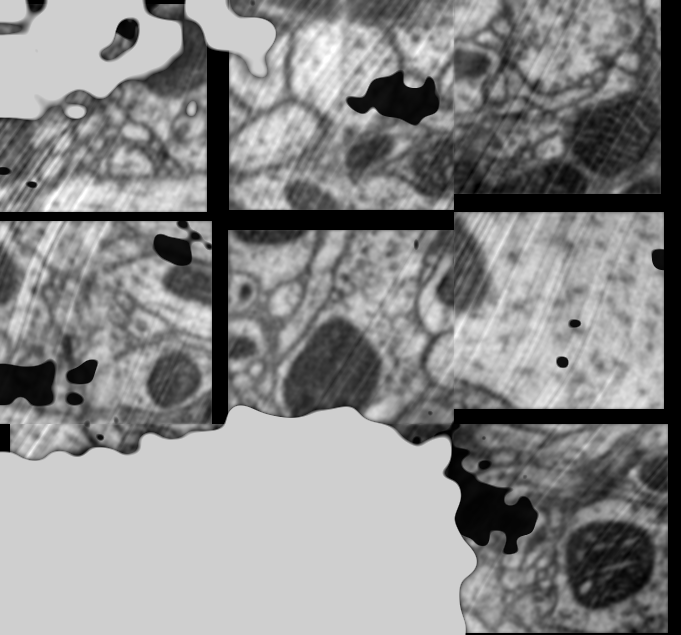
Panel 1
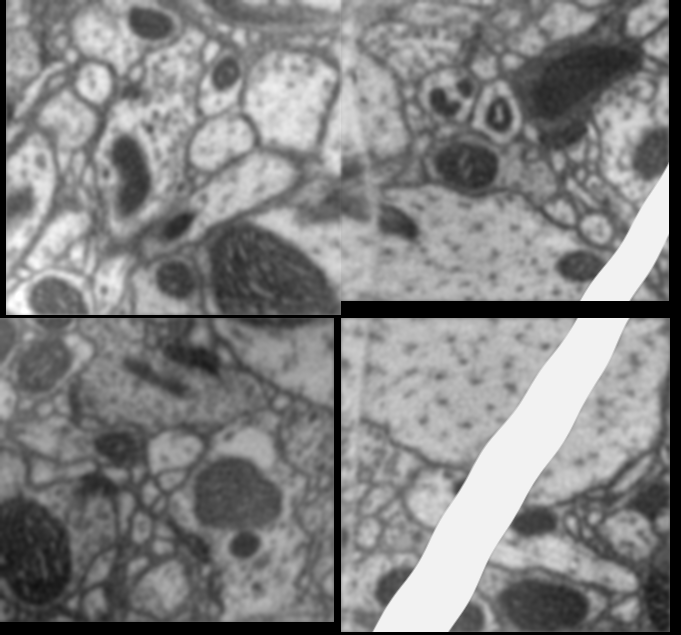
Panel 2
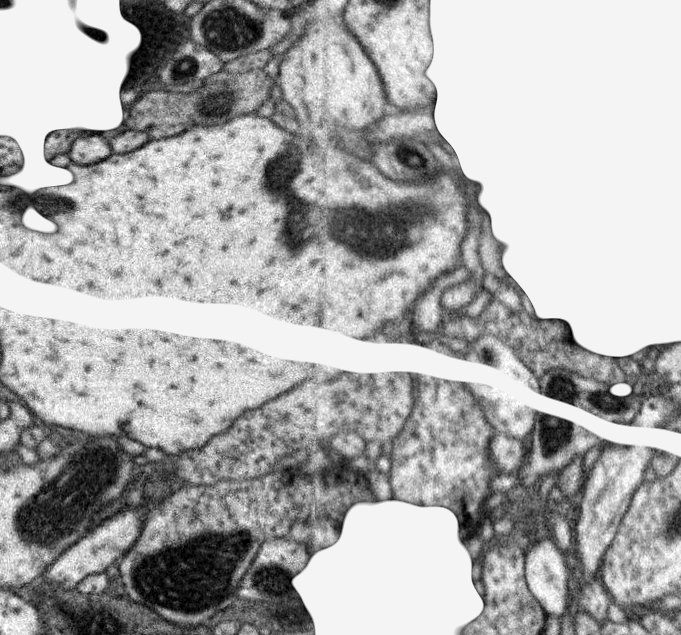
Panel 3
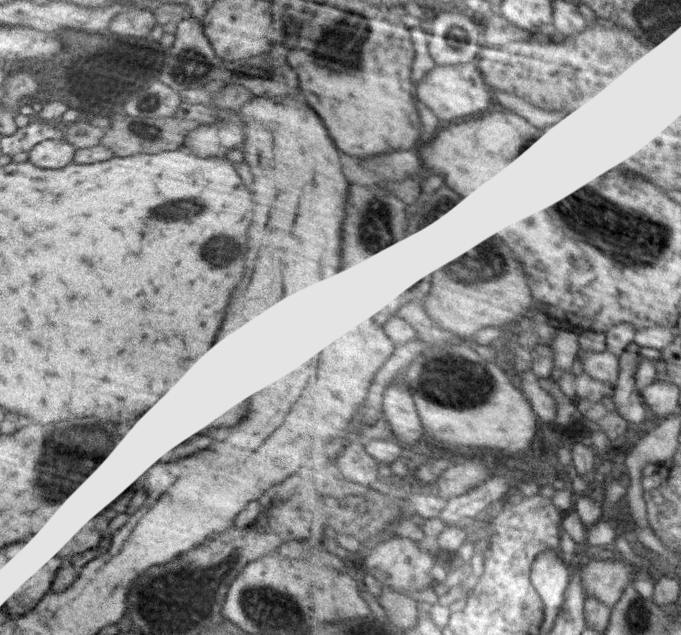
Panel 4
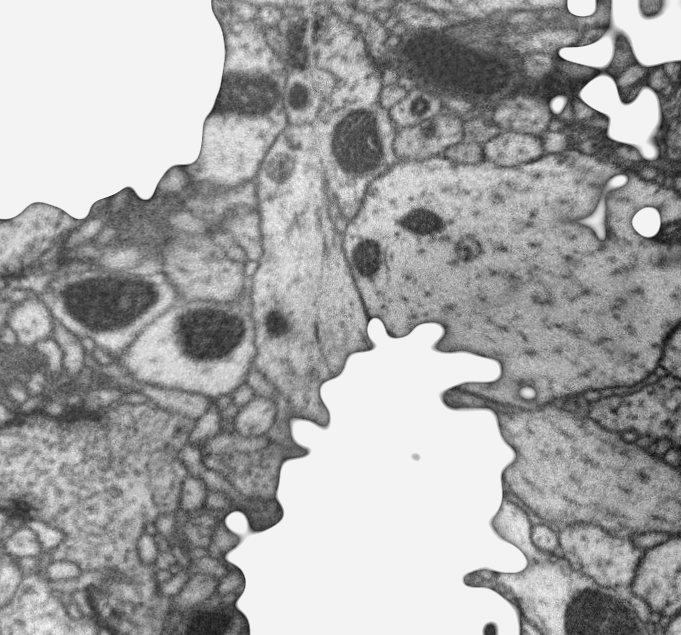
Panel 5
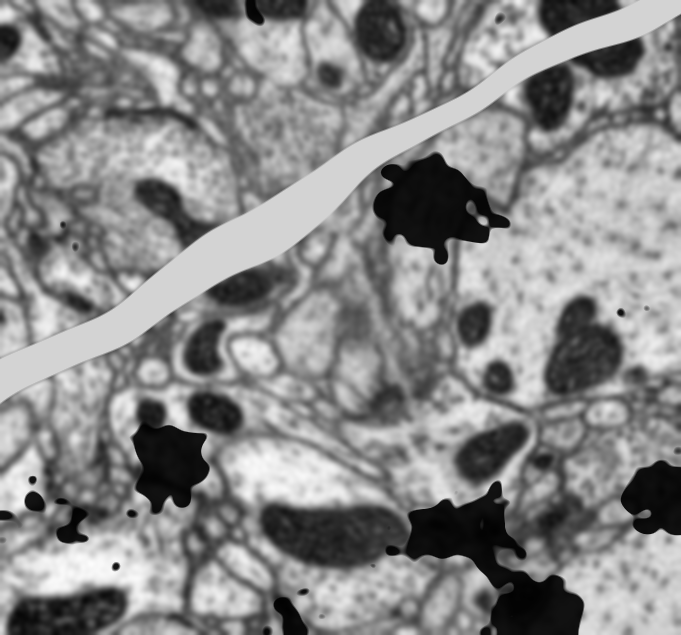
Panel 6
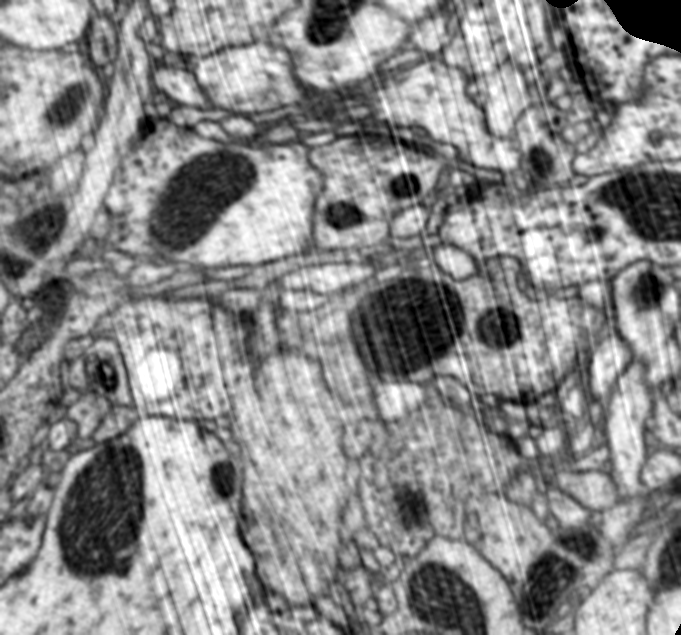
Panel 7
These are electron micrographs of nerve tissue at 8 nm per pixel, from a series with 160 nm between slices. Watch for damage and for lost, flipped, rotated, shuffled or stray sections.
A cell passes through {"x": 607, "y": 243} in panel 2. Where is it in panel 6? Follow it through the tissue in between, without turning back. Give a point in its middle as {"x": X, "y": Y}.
{"x": 604, "y": 413}

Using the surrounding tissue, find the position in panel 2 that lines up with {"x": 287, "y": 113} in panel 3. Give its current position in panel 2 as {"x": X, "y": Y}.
{"x": 421, "y": 192}

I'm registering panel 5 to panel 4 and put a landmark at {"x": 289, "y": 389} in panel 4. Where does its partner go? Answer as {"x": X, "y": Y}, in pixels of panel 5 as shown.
{"x": 333, "y": 335}

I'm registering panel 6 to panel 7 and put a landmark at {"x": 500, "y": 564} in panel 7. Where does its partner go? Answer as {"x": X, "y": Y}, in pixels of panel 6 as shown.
{"x": 291, "y": 30}

